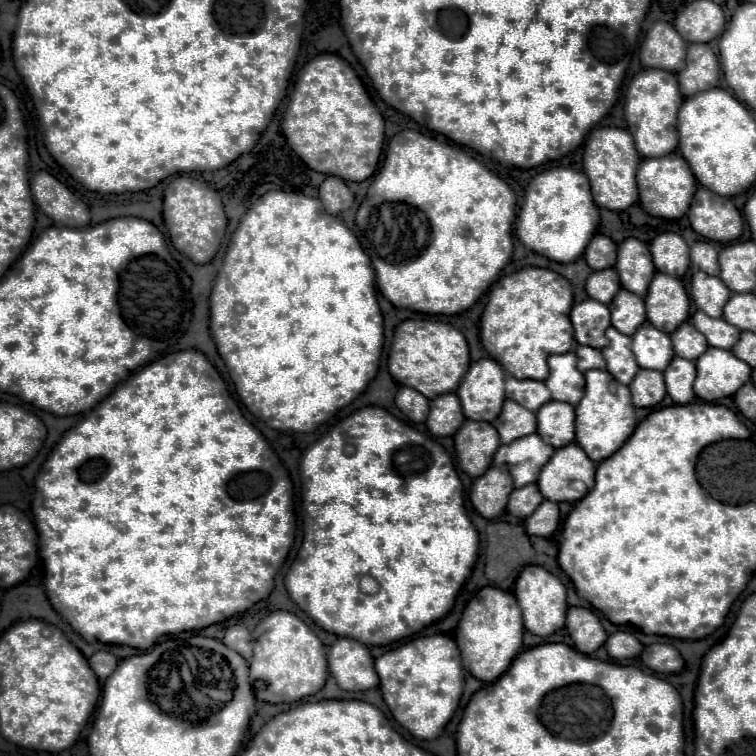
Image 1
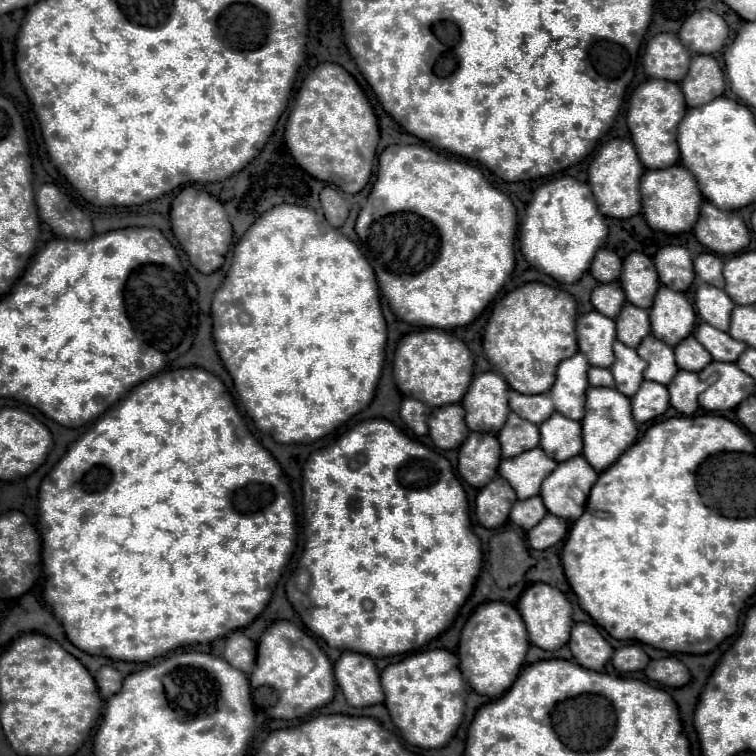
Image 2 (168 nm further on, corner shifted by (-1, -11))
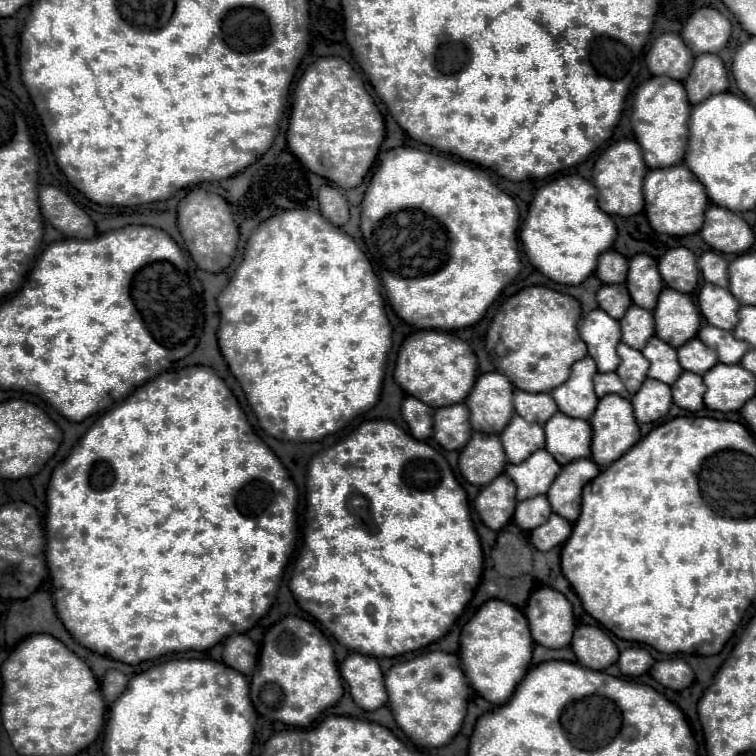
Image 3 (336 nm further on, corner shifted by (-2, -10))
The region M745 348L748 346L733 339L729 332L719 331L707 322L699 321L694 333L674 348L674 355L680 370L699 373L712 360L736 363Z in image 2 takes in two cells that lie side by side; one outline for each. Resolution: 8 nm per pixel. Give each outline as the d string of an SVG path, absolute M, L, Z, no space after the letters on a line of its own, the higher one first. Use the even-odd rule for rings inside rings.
M699 321L692 334L715 361L736 363L741 353L748 348L742 341L733 339L729 332L719 331L707 322Z
M693 334L680 341L674 348L674 355L680 370L693 373L701 372L712 361L709 351L705 350Z

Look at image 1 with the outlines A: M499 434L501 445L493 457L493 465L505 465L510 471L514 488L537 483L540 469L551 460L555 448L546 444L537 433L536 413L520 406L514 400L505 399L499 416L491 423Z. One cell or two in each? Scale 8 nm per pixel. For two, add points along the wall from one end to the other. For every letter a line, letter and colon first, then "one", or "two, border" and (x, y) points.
A: two, border (536, 433), (528, 433), (508, 443), (501, 444)

